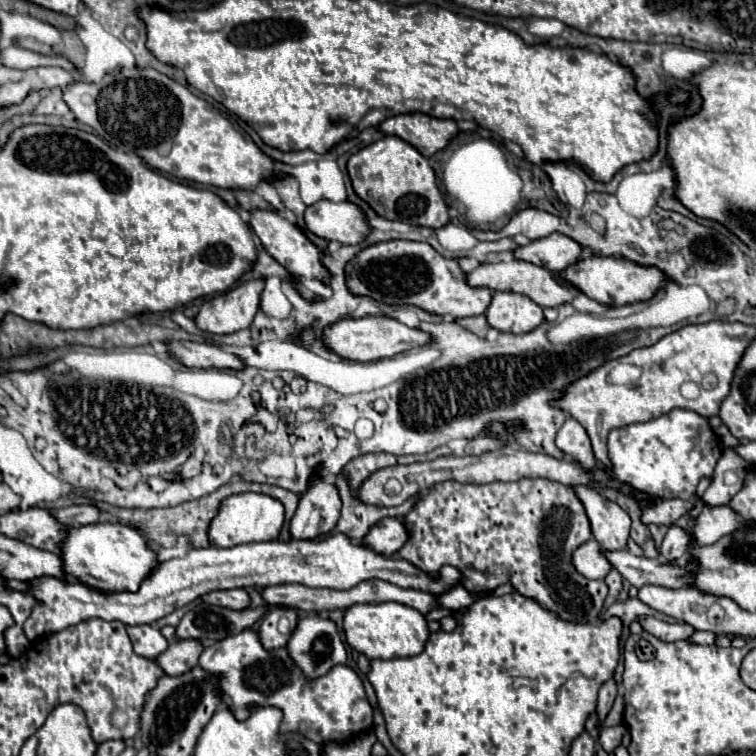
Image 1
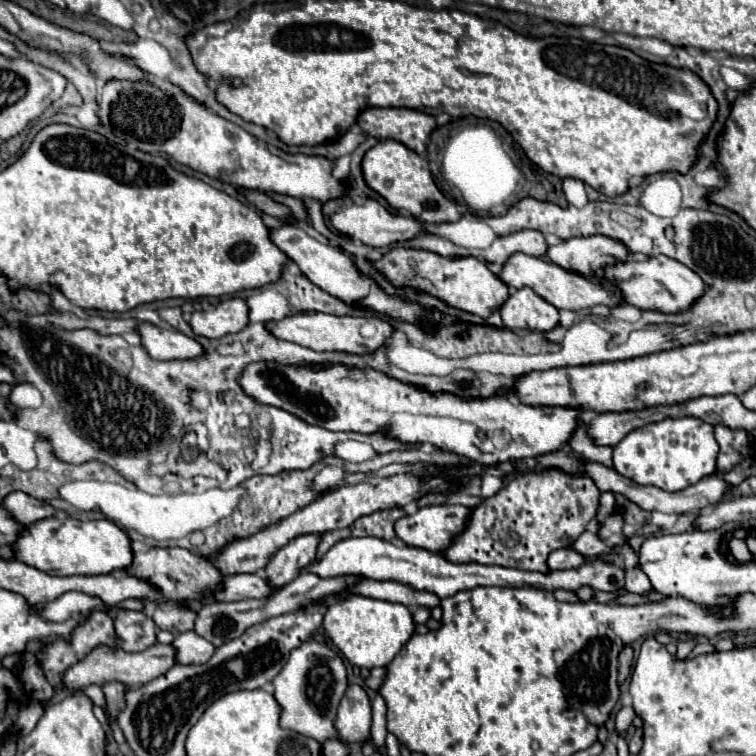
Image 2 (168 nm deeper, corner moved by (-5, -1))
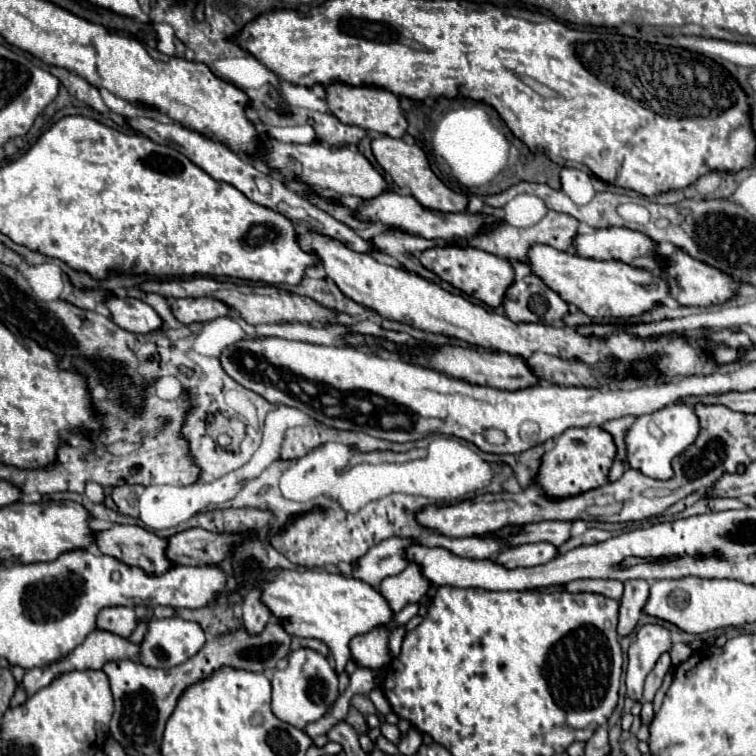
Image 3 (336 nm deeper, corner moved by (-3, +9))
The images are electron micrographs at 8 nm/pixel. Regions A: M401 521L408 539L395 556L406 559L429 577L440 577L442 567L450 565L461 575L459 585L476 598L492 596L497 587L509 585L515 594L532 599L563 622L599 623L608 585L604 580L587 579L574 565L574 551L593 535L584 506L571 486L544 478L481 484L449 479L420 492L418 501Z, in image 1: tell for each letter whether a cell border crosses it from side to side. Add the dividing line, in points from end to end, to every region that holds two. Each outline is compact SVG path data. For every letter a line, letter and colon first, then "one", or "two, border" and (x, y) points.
A: one

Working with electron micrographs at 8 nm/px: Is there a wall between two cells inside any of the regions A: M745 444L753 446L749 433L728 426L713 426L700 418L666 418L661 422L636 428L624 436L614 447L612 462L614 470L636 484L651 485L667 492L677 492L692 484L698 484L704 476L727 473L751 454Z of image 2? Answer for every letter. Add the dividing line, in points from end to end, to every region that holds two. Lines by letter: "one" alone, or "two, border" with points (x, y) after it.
A: two, border (714, 426), (714, 440), (718, 444), (718, 454), (715, 462), (716, 472)

